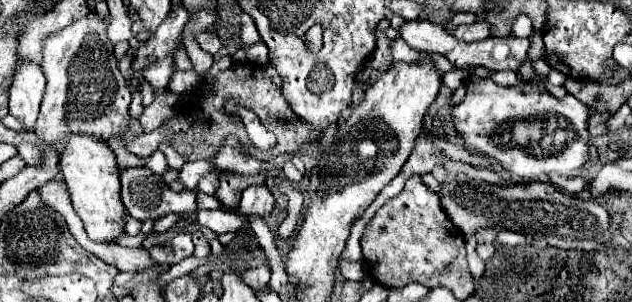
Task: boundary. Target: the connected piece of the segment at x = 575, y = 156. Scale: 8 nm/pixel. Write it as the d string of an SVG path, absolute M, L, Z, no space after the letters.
M470 76L466 80L466 96L456 108L452 108L450 116L456 134L462 136L468 150L484 154L486 158L498 162L502 168L510 170L518 178L536 178L540 174L552 174L552 172L562 176L578 176L580 166L584 166L590 158L588 152L590 134L586 130L588 106L570 94L566 94L564 98L554 98L552 94L546 92L546 88L534 82L500 86L490 78Z

